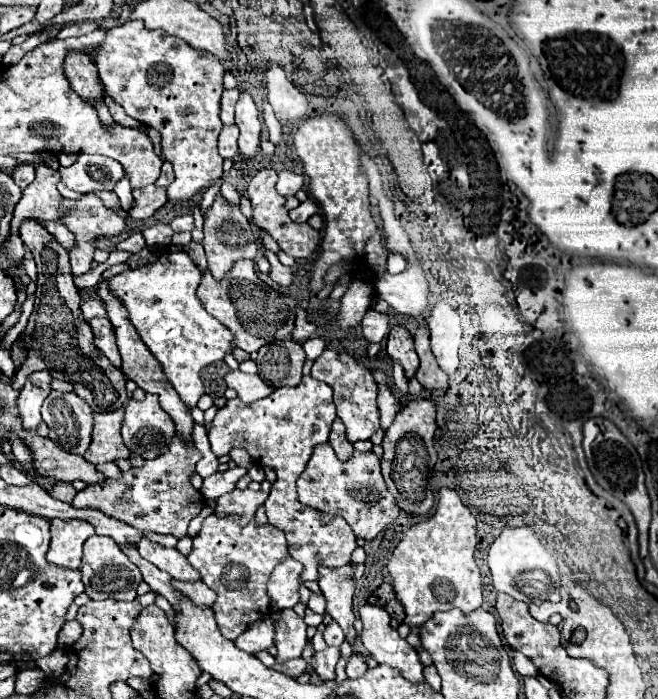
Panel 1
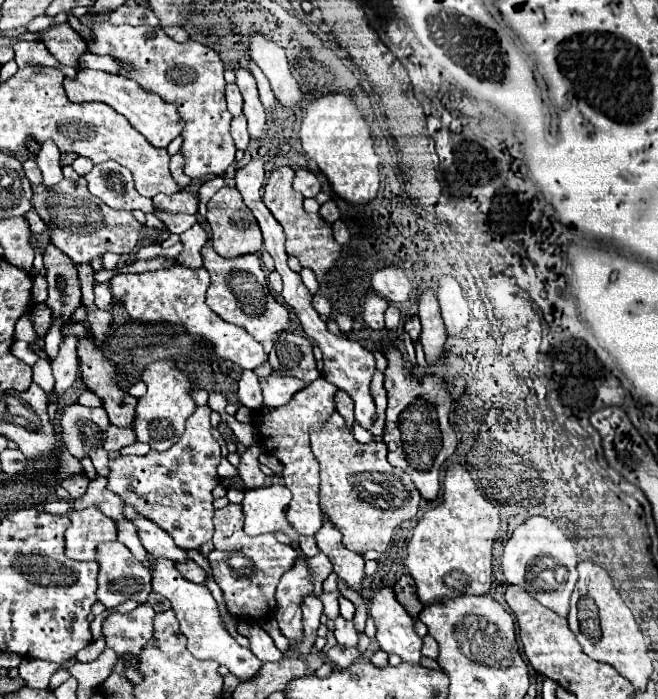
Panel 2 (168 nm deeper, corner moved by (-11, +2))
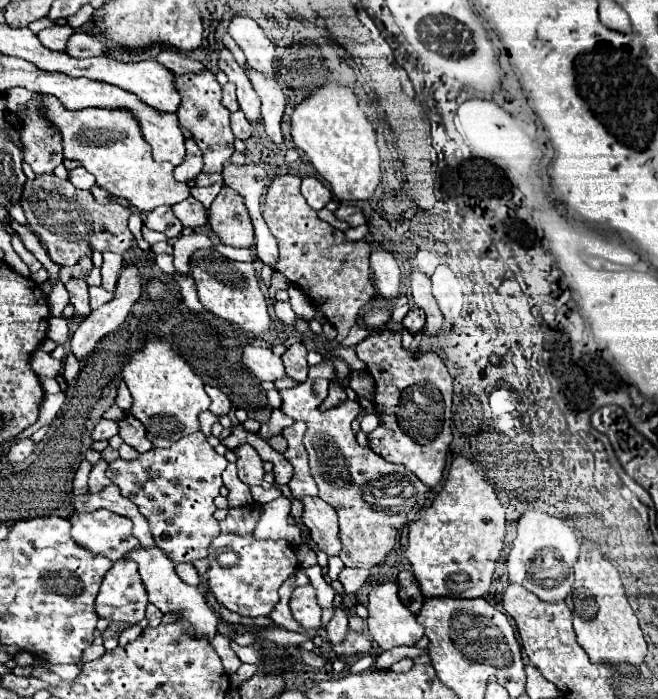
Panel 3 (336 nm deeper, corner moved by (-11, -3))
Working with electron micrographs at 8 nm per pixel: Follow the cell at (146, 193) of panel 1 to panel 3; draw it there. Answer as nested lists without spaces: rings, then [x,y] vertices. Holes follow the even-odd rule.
[[[192,196],[188,200],[184,200],[184,202],[174,204],[172,212],[182,222],[182,226],[196,228],[196,226],[206,224],[206,210],[204,210],[204,206],[196,198],[192,198]]]

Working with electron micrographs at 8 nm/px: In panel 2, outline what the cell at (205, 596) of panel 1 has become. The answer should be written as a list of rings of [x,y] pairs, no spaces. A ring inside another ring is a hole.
[[[186,559],[184,563],[176,563],[176,569],[180,571],[180,575],[192,583],[204,583],[206,581],[206,573],[200,565],[196,565],[192,559]]]

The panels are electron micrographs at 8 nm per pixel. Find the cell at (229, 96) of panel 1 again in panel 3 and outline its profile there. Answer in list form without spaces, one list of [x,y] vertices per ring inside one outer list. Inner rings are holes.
[[[228,82],[226,86],[222,86],[222,104],[230,110],[230,112],[236,112],[238,110],[238,100],[236,100],[236,92],[234,92],[234,84]]]

